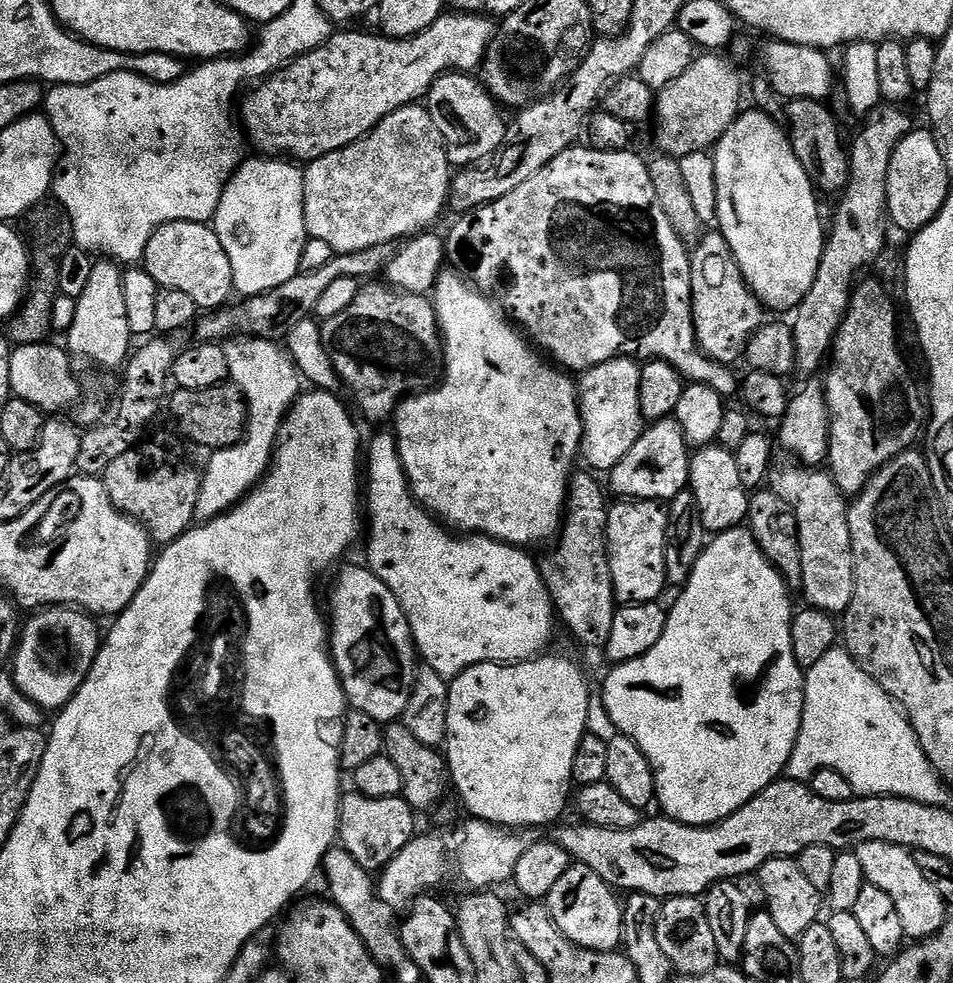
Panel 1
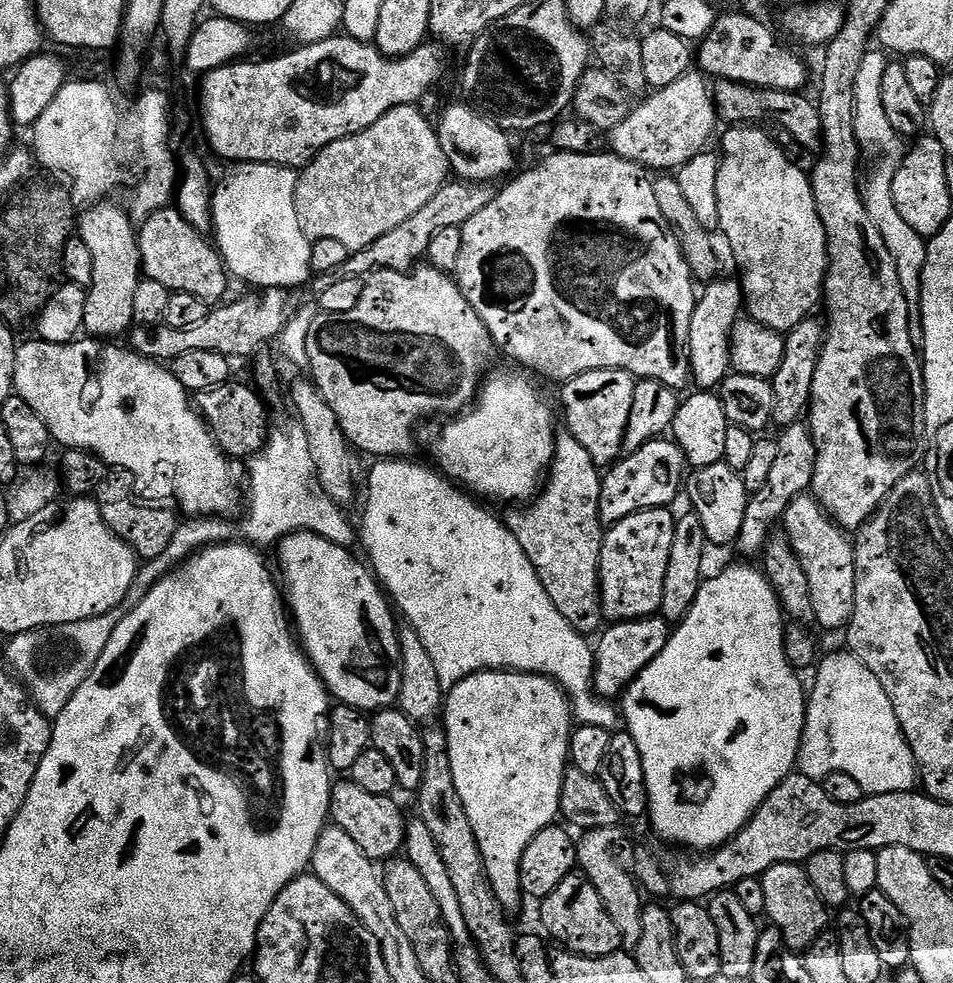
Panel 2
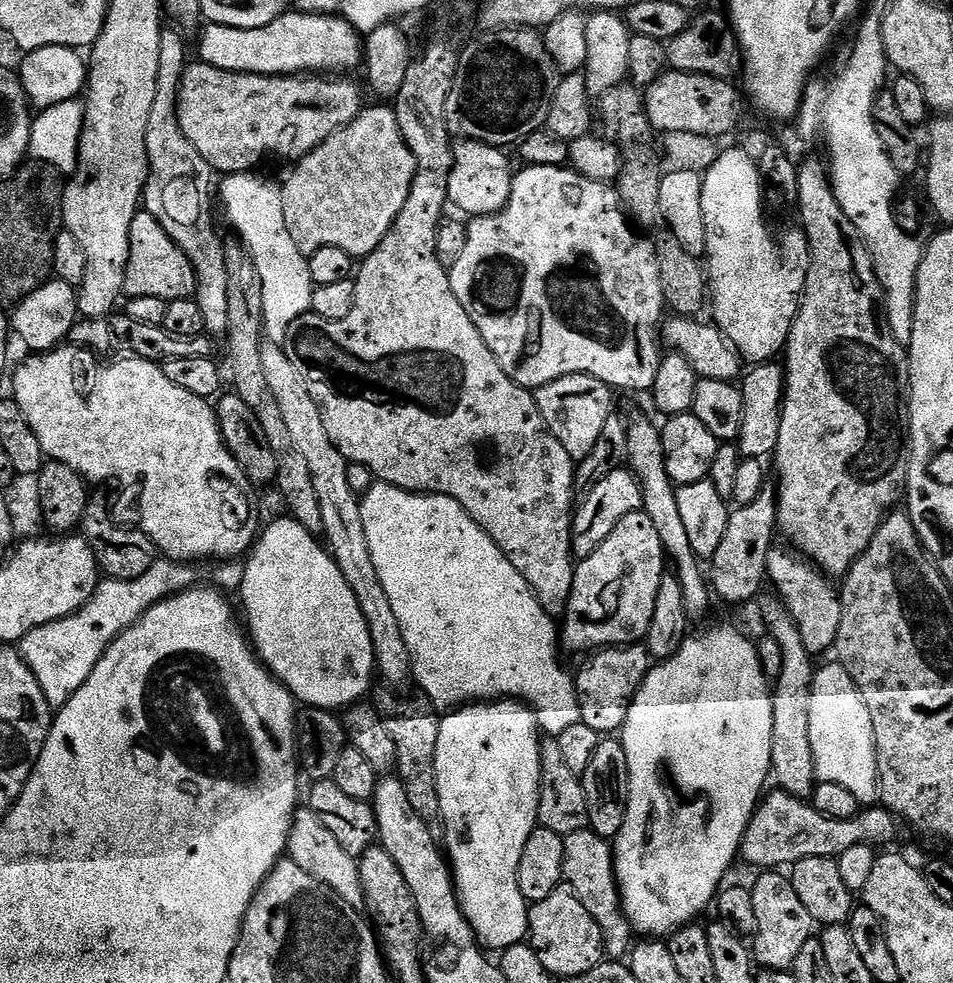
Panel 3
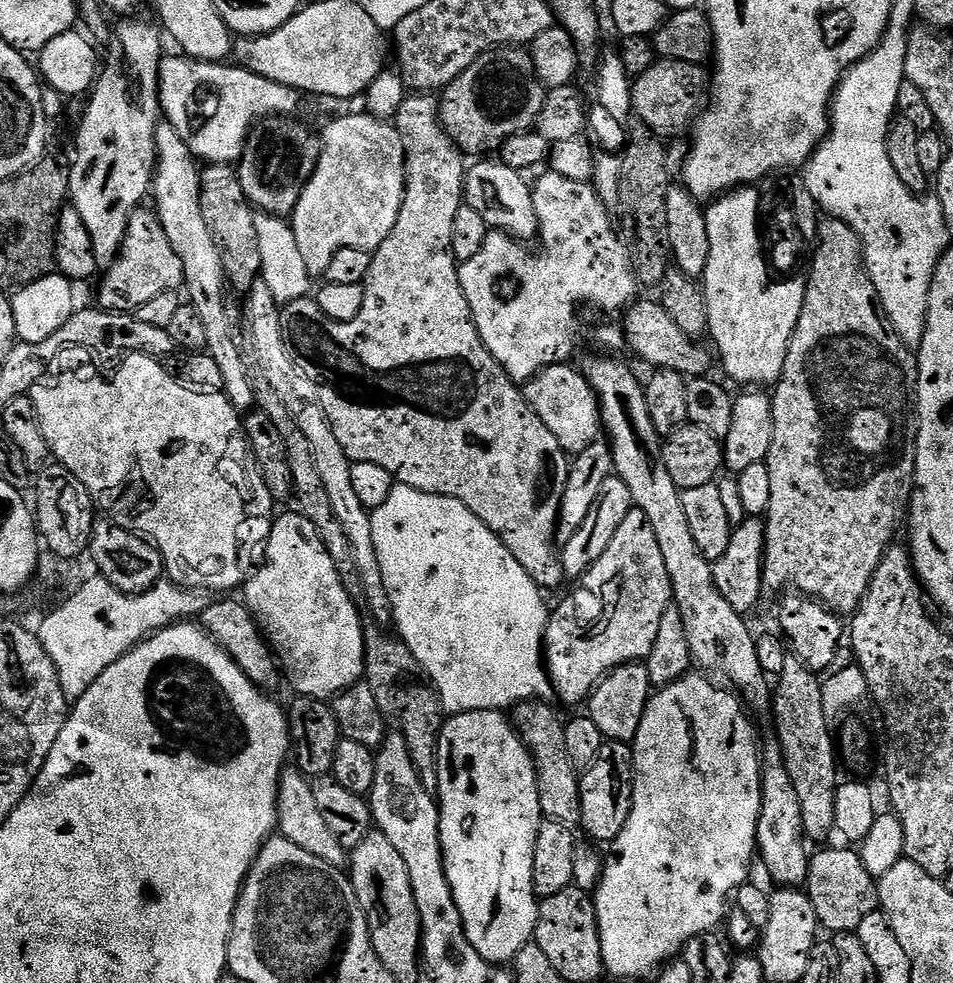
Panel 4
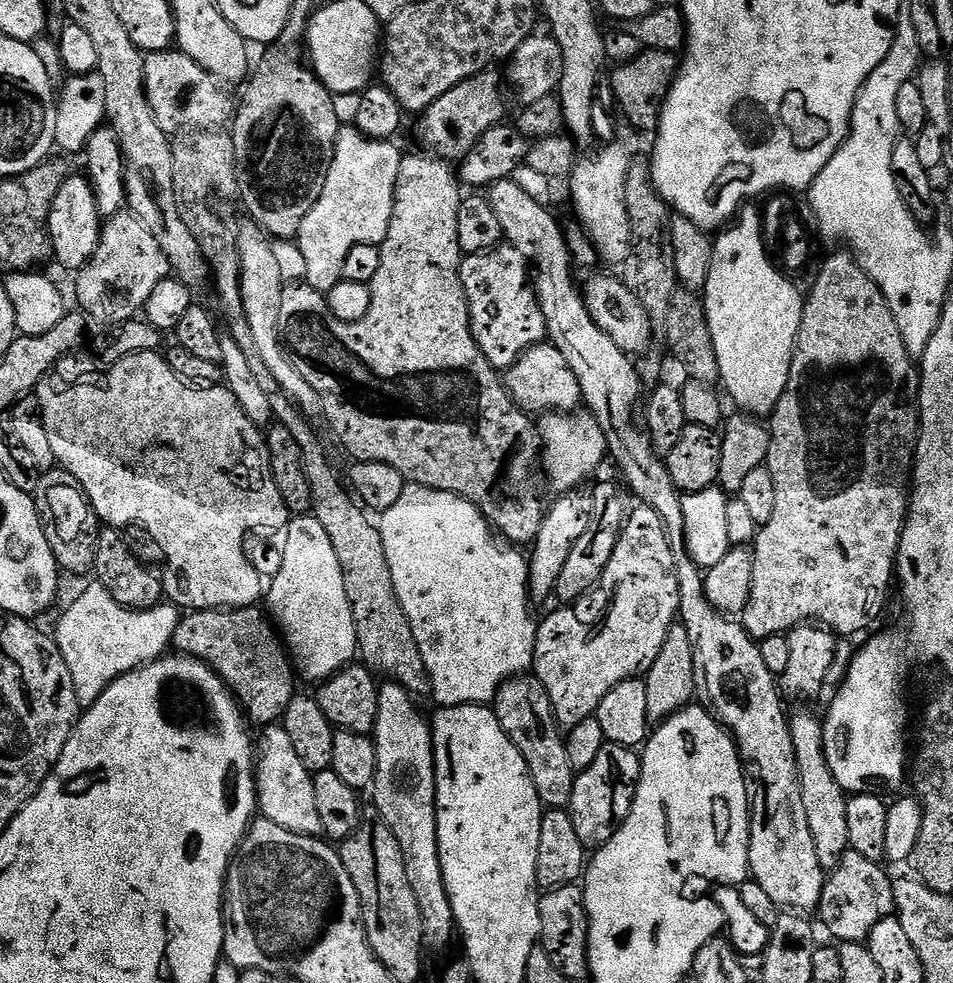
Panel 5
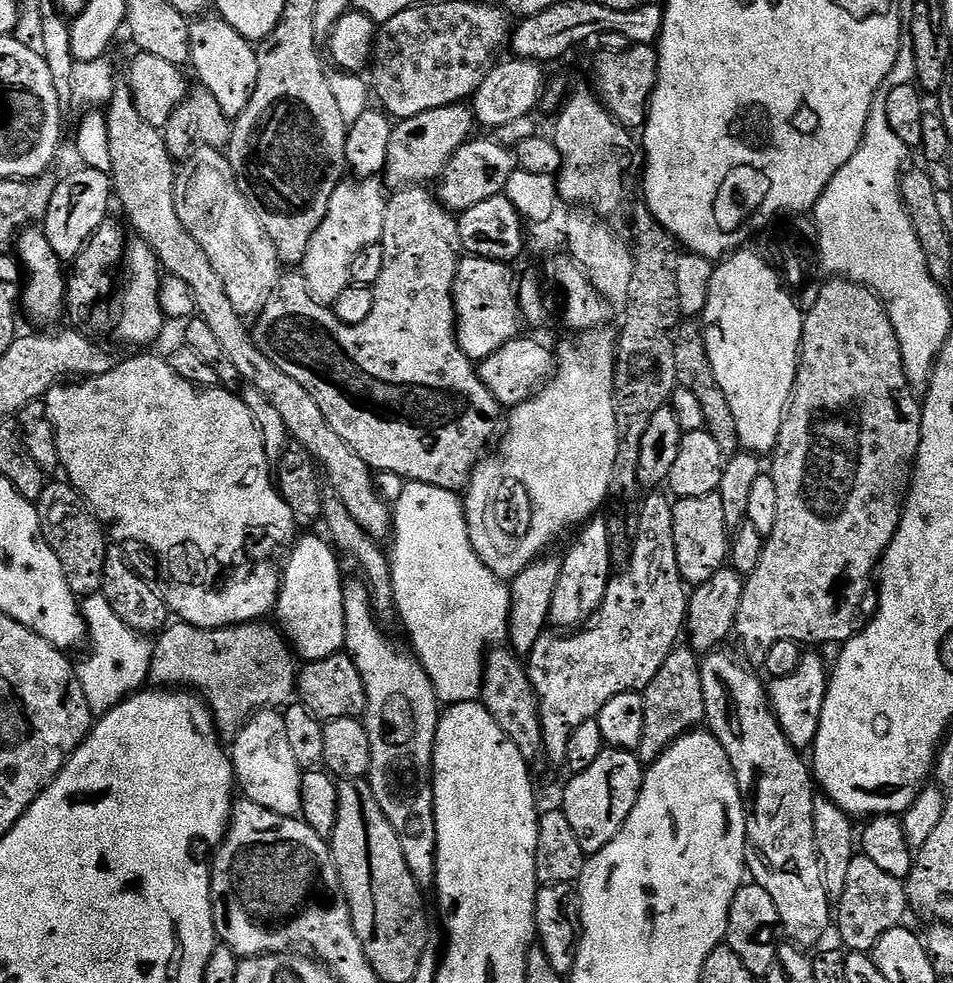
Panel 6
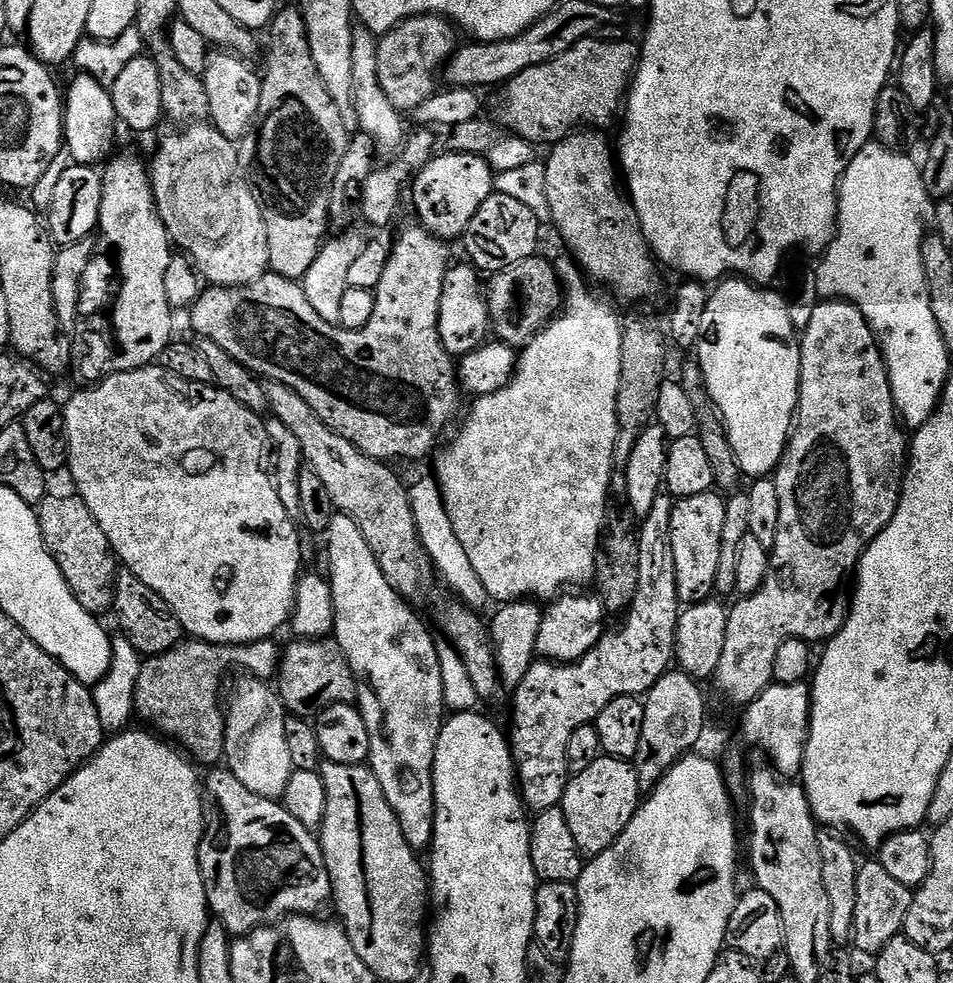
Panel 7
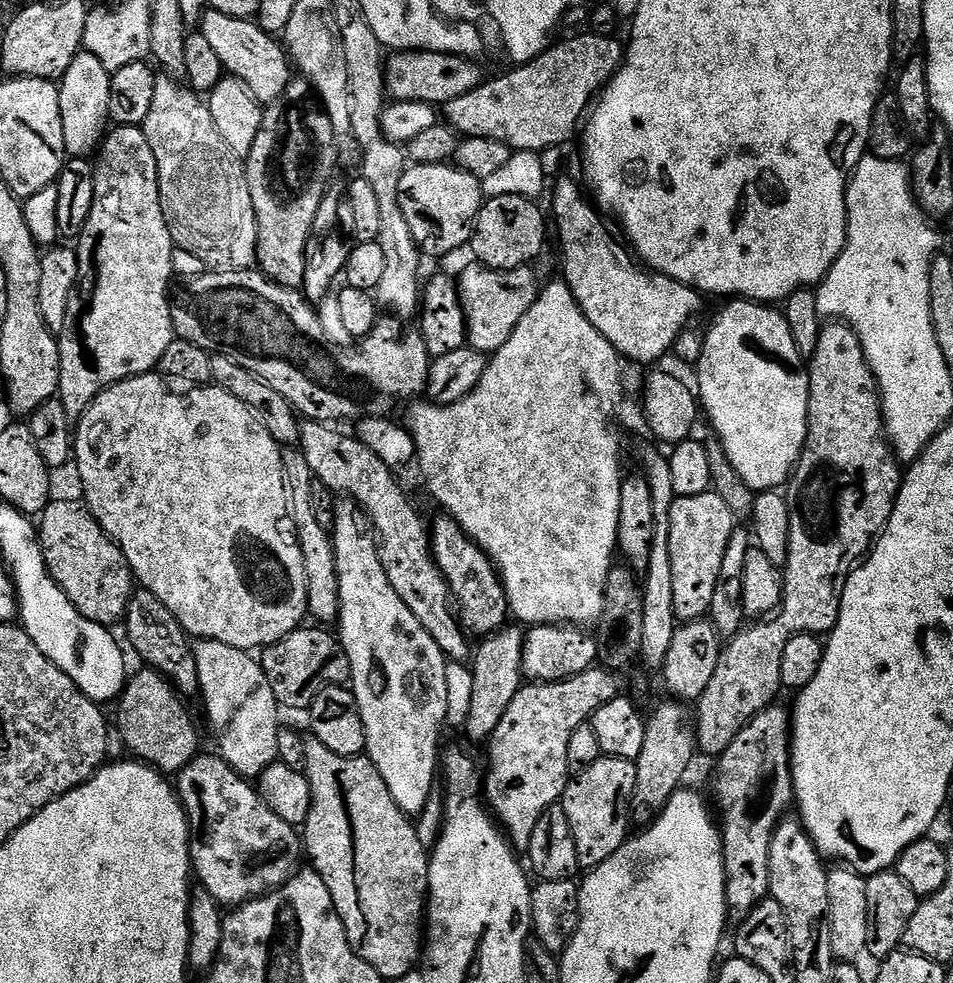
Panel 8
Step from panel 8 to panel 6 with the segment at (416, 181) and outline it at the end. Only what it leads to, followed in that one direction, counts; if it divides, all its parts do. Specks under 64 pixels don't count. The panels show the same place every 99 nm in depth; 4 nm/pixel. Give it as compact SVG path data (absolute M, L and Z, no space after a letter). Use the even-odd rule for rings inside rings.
M473 138L457 150L454 158L450 158L435 185L434 195L449 212L459 214L470 210L470 206L478 206L478 202L486 202L486 198L501 195L507 186L507 179L516 169L513 149L502 146L494 138Z

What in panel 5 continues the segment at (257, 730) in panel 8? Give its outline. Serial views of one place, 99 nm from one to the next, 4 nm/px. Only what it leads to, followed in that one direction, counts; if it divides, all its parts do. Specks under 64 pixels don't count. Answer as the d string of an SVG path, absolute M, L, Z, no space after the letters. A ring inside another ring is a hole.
M268 726L263 729L264 737L258 740L258 759L256 762L256 802L261 817L276 825L282 830L290 830L290 834L319 837L322 833L322 818L318 818L318 802L314 799L313 773L302 766L302 758L290 743L290 734L286 734L283 726Z

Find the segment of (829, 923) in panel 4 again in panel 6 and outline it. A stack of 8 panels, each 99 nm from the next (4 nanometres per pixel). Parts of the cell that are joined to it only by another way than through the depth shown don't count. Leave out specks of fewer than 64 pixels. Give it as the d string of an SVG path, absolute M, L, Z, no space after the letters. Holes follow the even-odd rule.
M857 854L850 862L850 871L846 874L846 890L842 890L839 900L834 904L834 928L840 931L840 940L848 952L871 953L872 947L886 934L886 930L894 930L905 923L904 915L909 915L908 889L905 881L890 878L875 862L870 862L862 854Z

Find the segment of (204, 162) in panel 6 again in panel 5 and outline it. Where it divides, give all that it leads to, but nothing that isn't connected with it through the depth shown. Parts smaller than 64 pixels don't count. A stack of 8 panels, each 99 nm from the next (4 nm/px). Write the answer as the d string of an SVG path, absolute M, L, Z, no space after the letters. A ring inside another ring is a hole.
M255 222L247 223L242 225L240 233L237 231L234 236L236 249L240 255L240 290L246 322L250 324L250 334L254 338L258 356L262 358L263 362L266 362L270 373L274 374L280 390L302 413L309 414L314 410L317 411L320 396L314 390L314 386L310 386L310 382L306 382L306 378L302 378L302 374L298 374L298 370L294 370L294 366L288 361L288 353L280 344L278 310L282 310L282 294L286 283L282 278L282 273L278 270L277 259L274 258L273 241Z

